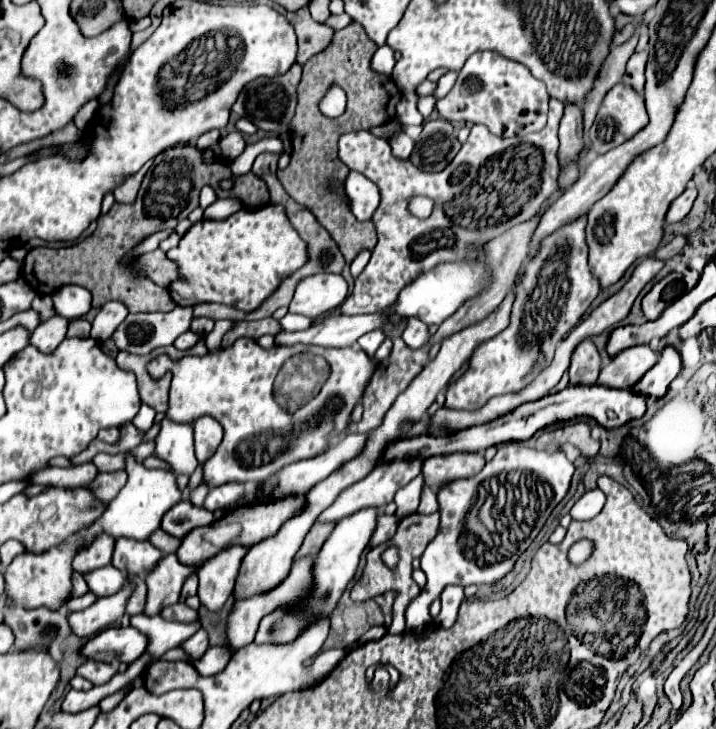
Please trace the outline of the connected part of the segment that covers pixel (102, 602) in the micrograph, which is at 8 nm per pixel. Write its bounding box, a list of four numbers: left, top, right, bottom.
[69,582,131,640]

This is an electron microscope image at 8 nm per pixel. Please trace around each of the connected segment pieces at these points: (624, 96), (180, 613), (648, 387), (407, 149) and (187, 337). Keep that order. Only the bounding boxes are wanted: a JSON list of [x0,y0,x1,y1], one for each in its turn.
[[589,84,649,154],[161,604,197,622],[631,348,681,398],[389,132,415,160],[173,330,201,350]]

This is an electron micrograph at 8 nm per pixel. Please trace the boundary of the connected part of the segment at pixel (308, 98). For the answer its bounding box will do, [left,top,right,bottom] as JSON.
[279,22,403,262]

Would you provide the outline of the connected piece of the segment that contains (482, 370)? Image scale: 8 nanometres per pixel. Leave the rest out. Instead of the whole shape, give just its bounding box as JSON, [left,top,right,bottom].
[445,218,599,410]

